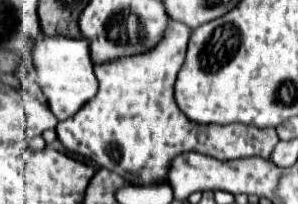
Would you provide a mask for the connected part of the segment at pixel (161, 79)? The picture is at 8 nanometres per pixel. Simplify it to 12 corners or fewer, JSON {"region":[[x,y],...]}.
{"region":[[191,28],[97,64],[59,140],[131,184],[173,156],[269,158],[273,128],[195,124],[173,100]]}

